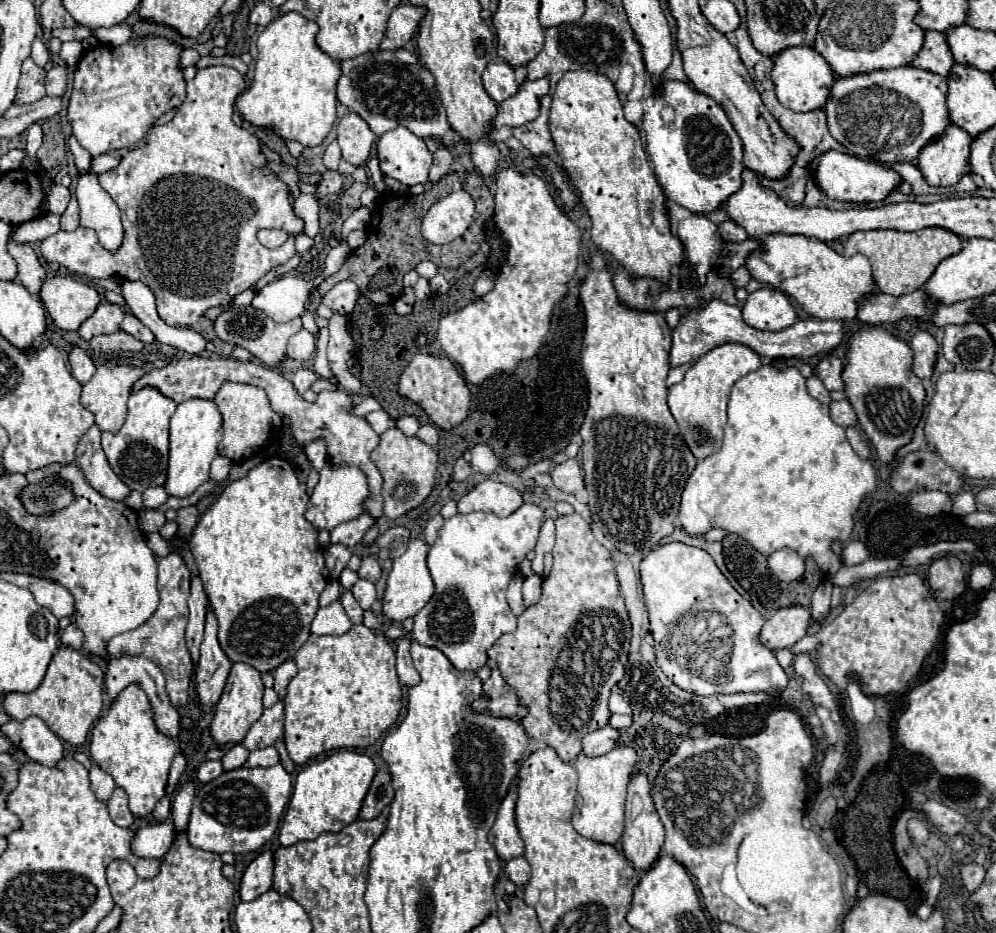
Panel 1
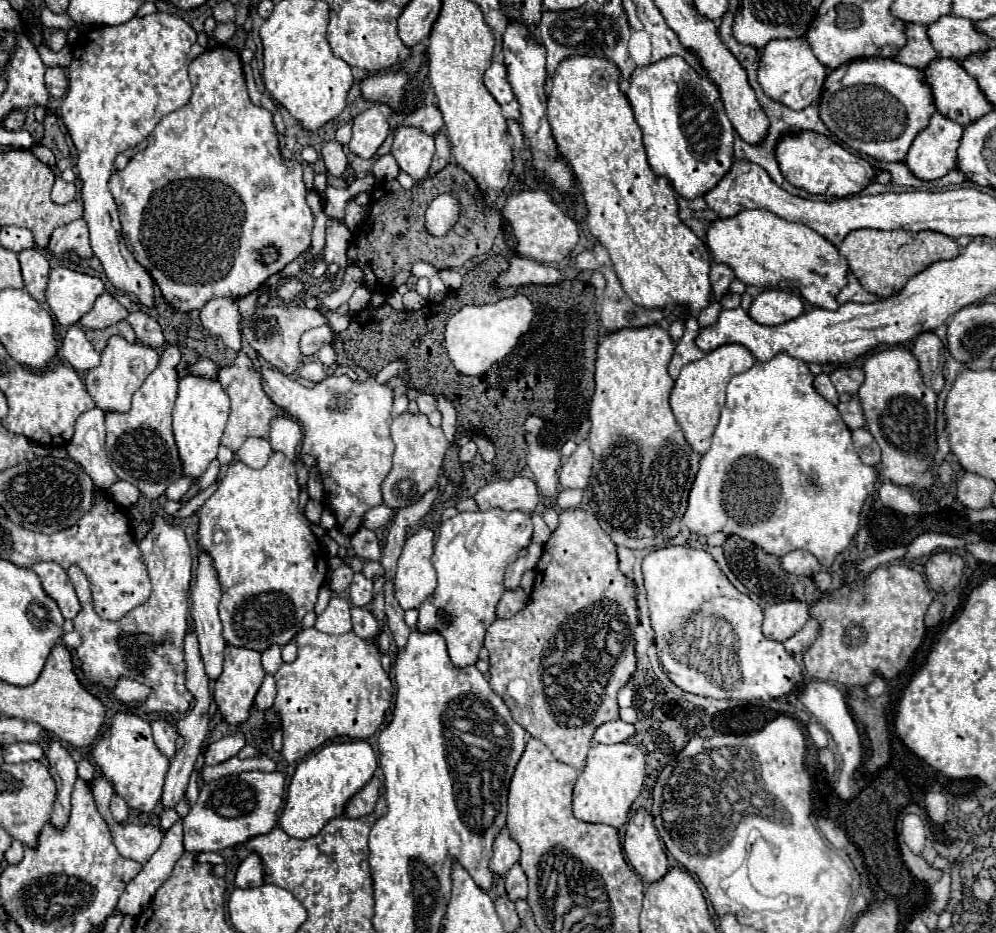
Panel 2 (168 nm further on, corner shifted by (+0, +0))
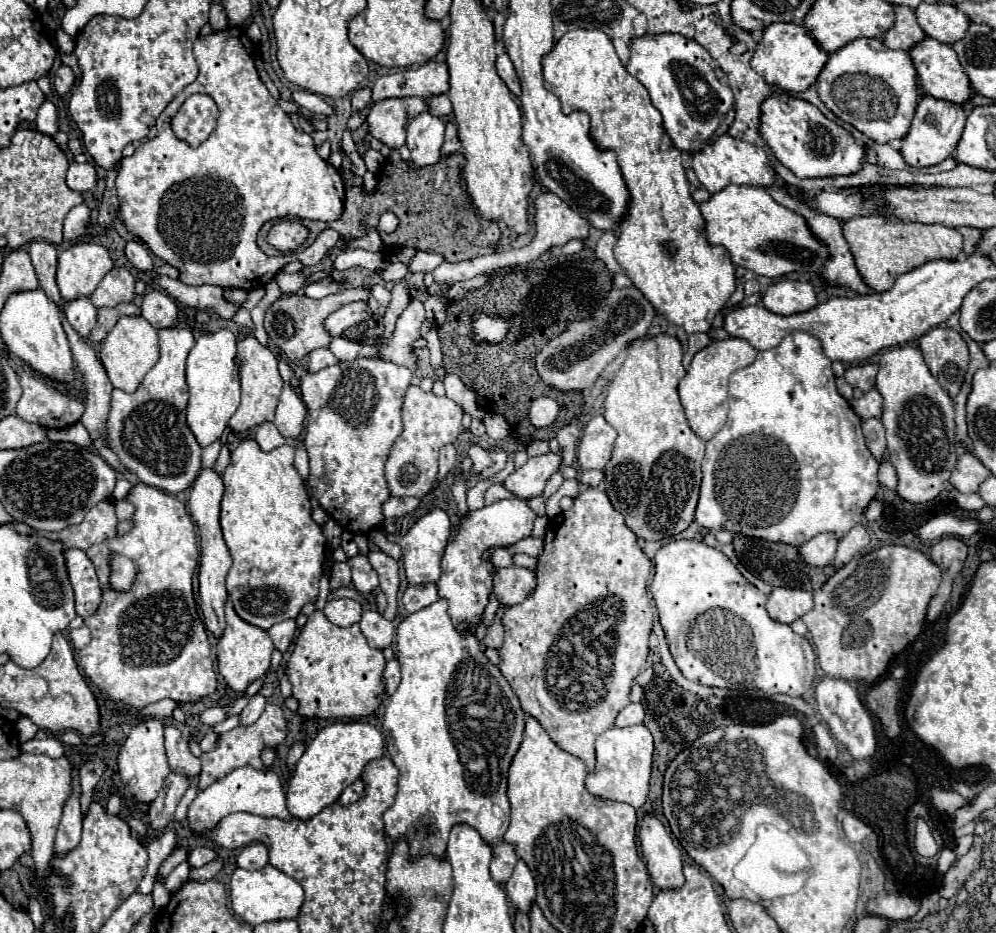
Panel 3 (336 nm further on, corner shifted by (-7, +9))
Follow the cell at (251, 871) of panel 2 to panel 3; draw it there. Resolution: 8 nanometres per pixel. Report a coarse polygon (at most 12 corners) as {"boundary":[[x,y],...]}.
{"boundary":[[245,846],[237,864],[245,870],[261,870],[267,864],[267,846]]}

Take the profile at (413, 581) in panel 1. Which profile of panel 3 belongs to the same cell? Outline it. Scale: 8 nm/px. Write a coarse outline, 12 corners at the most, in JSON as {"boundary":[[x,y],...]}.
{"boundary":[[435,508],[411,526],[403,548],[409,584],[437,582],[451,536]]}

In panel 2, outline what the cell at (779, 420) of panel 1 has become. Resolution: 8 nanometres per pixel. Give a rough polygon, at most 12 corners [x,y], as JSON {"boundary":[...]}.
{"boundary":[[806,363],[730,379],[688,495],[722,531],[830,569],[864,465]]}

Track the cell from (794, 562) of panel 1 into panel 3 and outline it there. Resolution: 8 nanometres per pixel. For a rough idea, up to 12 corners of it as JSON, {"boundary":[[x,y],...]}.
{"boundary":[[819,534],[801,546],[811,566],[827,566],[835,558],[835,534]]}

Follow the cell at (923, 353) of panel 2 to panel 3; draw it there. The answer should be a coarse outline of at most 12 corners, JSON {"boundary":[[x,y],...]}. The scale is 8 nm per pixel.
{"boundary":[[937,326],[919,348],[937,382],[957,396],[969,368],[959,332]]}

